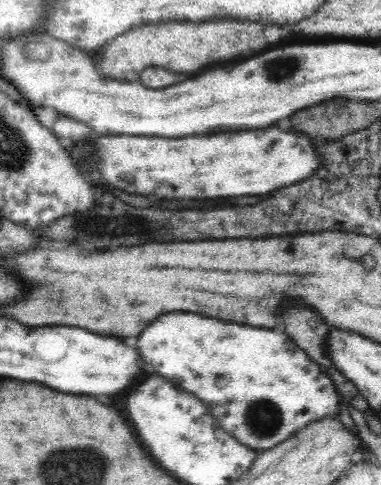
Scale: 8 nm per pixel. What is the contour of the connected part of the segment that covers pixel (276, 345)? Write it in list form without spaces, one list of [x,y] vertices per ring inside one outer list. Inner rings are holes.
[[[180,311],[160,315],[156,321],[152,321],[152,325],[144,329],[144,333],[140,333],[140,337],[136,341],[136,351],[137,355],[142,355],[146,369],[160,373],[172,381],[175,387],[193,393],[208,406],[219,429],[252,451],[263,452],[278,445],[311,421],[332,414],[338,416],[338,403],[341,403],[341,399],[332,379],[284,333],[222,323],[210,317],[200,317],[198,313]]]

